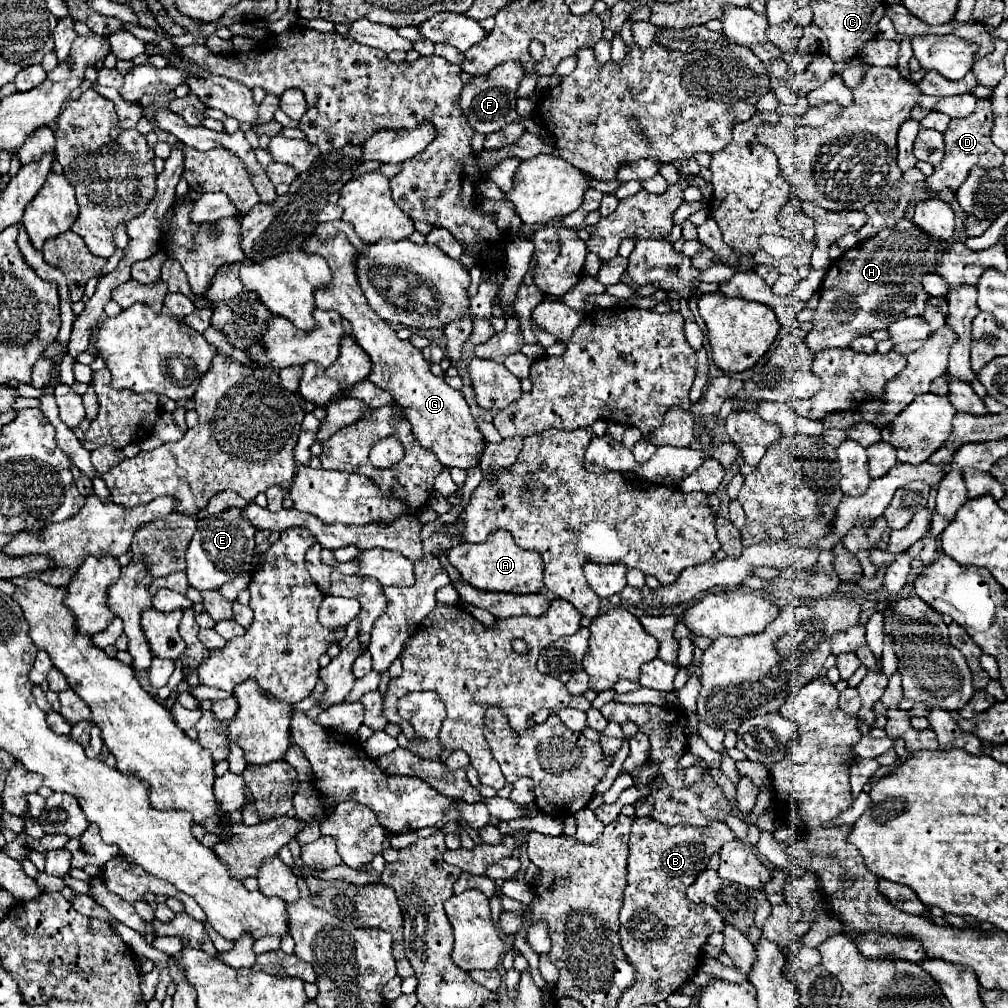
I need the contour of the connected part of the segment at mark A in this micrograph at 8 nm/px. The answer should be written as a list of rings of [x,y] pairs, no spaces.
[[[496,529],[484,543],[472,545],[456,545],[448,549],[448,561],[458,569],[458,573],[482,591],[498,591],[498,593],[538,593],[542,583],[542,557],[534,549],[520,549],[508,531]]]

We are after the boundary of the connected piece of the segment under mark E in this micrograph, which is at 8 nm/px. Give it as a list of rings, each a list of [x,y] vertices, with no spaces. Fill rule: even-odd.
[[[232,507],[218,515],[210,515],[206,519],[200,519],[198,529],[186,553],[188,583],[196,587],[198,591],[220,589],[224,583],[232,581],[234,577],[248,573],[252,553],[254,553],[254,533],[256,533],[256,527],[252,527],[248,519],[240,515],[238,507]]]

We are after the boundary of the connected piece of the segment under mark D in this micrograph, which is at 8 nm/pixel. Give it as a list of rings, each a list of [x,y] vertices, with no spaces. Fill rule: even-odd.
[[[982,99],[982,105],[978,105],[970,117],[952,119],[948,129],[944,131],[944,145],[946,145],[944,159],[934,167],[934,173],[924,179],[922,187],[932,191],[934,193],[932,197],[944,199],[944,203],[952,203],[958,187],[964,183],[964,179],[968,177],[968,171],[972,171],[972,167],[982,167],[982,169],[1002,167],[1004,153],[992,143],[990,129],[992,129],[990,99]]]

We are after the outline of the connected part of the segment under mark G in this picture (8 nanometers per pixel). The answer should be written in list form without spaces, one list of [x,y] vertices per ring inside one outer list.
[[[312,233],[304,241],[306,253],[318,253],[328,261],[328,267],[332,271],[332,283],[324,289],[316,289],[314,301],[318,309],[332,309],[338,311],[344,319],[352,323],[354,339],[358,345],[368,353],[372,361],[372,371],[368,375],[368,381],[378,385],[380,389],[392,393],[392,399],[402,407],[416,441],[432,451],[436,459],[452,469],[470,469],[478,465],[478,459],[484,453],[486,441],[482,431],[478,429],[474,417],[470,415],[468,403],[462,397],[460,391],[446,385],[444,377],[436,377],[430,373],[430,363],[422,357],[420,349],[416,349],[410,341],[400,341],[396,337],[396,331],[384,323],[366,303],[354,269],[354,247],[348,243],[346,235],[334,235],[332,239],[320,241],[316,233]]]

